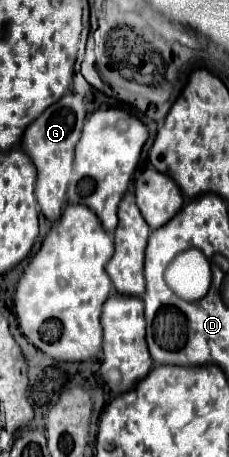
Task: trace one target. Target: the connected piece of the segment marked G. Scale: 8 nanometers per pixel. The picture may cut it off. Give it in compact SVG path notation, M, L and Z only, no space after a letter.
M68 91L56 105L50 105L26 131L24 131L24 151L30 155L38 169L38 181L36 181L36 199L40 203L40 209L46 219L56 221L62 213L64 201L66 201L66 187L74 169L74 149L80 141L80 133L86 121L86 109L84 99Z

